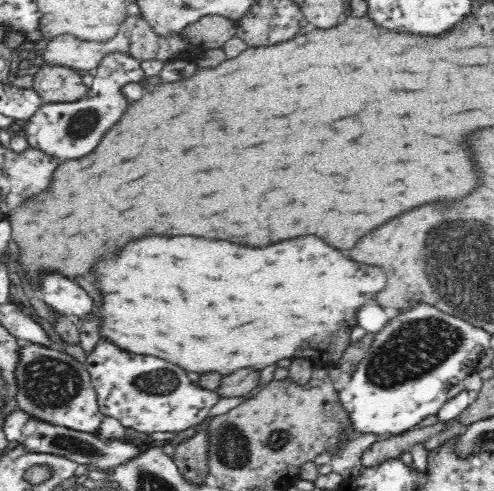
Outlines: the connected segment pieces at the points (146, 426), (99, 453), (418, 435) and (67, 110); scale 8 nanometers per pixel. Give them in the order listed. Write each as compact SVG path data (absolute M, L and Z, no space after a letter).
M100 340L87 354L84 366L90 373L100 412L138 432L180 432L182 436L202 426L220 395L190 380L186 370L152 356L128 354L112 342Z
M19 408L6 416L2 428L10 442L18 442L18 445L28 451L56 454L68 458L78 465L86 465L88 468L104 470L107 473L114 471L116 466L120 466L124 462L130 462L130 460L138 458L142 451L146 450L145 444L138 441L106 439L95 433L85 433L64 426L52 425L50 422L41 421L28 415Z
M438 421L430 426L424 426L412 431L406 431L403 434L396 435L386 440L378 440L374 442L362 454L362 466L365 468L374 467L389 459L400 458L403 452L409 451L414 445L420 444L420 442L426 442L434 434L446 430L447 426L450 426L451 422L440 423Z
M120 51L105 54L93 71L93 86L89 88L84 98L80 98L77 102L44 103L25 122L24 132L29 146L64 160L82 158L92 150L96 150L102 136L126 112L126 100L124 100L126 97L122 94L122 86L130 82L141 83L146 80L147 76L140 63L140 60Z

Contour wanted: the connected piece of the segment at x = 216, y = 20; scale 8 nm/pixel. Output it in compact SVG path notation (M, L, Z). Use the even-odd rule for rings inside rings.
M208 14L186 26L183 32L192 45L221 48L228 40L237 37L237 25L224 16Z

